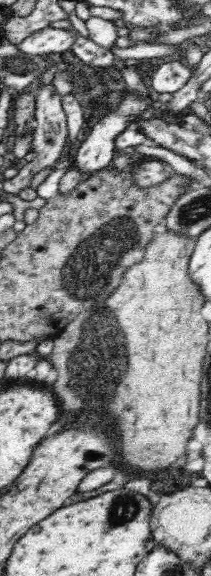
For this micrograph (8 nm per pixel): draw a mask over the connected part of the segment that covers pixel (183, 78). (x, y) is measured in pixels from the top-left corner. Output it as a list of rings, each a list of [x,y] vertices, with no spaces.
[[[171,61],[159,65],[151,75],[153,94],[174,93],[191,78],[192,70],[185,61]]]

